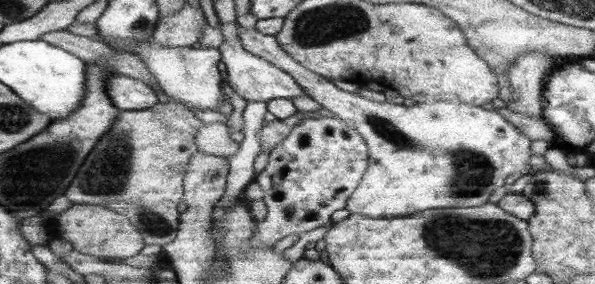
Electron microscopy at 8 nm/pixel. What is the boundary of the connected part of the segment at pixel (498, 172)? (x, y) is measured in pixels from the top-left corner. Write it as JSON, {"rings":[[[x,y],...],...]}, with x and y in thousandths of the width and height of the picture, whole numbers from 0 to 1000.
{"rings":[[[402,92],[403,130],[412,173],[432,190],[455,225],[487,254],[499,289],[514,317],[514,331],[536,359],[545,380],[566,405],[566,415],[590,430],[603,468],[618,493],[622,514],[622,588],[587,708],[585,739],[590,754],[608,754],[627,768],[666,771],[696,757],[708,743],[729,732],[807,729],[822,715],[832,669],[845,662],[852,627],[869,606],[897,616],[903,599],[892,585],[896,556],[896,482],[882,475],[876,451],[861,437],[835,387],[818,373],[802,373],[775,356],[736,352],[728,363],[704,363],[681,373],[659,359],[630,359],[608,331],[573,317],[556,278],[513,239],[492,208],[476,165],[467,130],[452,127],[444,113],[415,106]]]}

